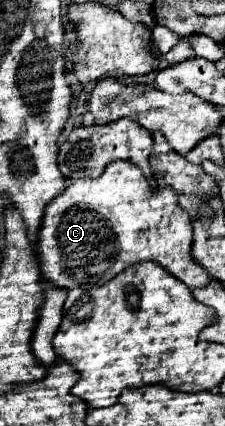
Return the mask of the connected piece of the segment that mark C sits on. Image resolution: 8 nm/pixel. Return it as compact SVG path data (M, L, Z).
M116 160L106 164L98 178L78 178L60 196L56 196L44 212L40 236L40 268L42 276L60 288L76 288L80 284L108 282L134 262L154 260L164 266L170 274L180 278L188 288L204 286L208 282L208 272L192 256L192 224L188 214L178 206L176 192L170 186L152 188L142 174L142 170L128 162Z

